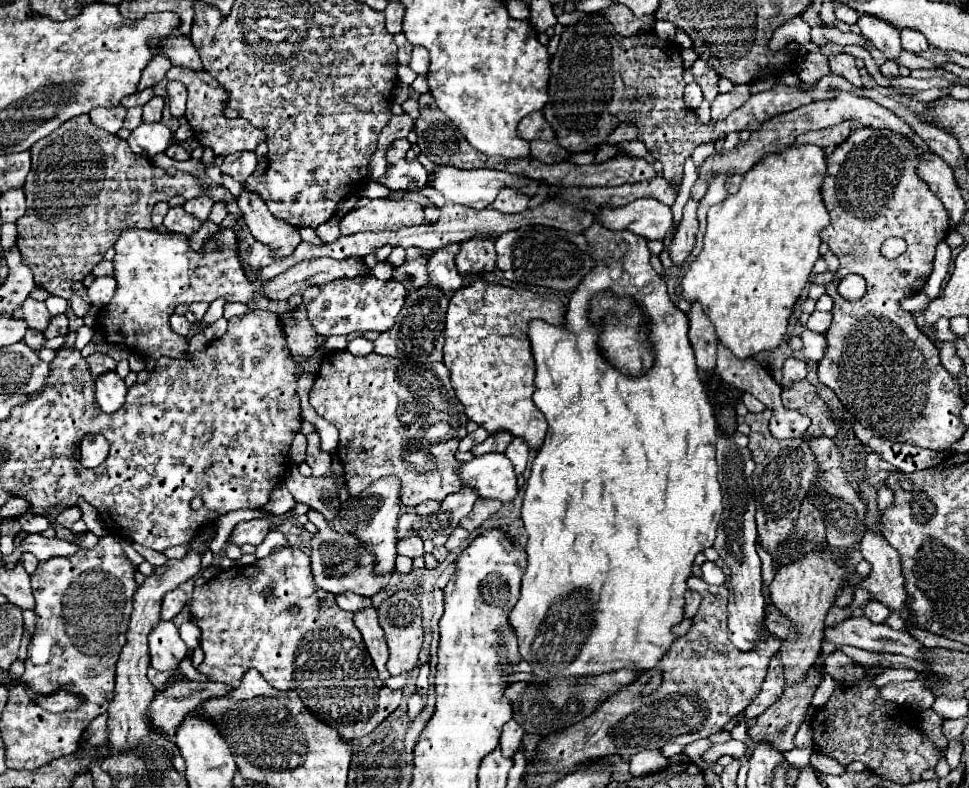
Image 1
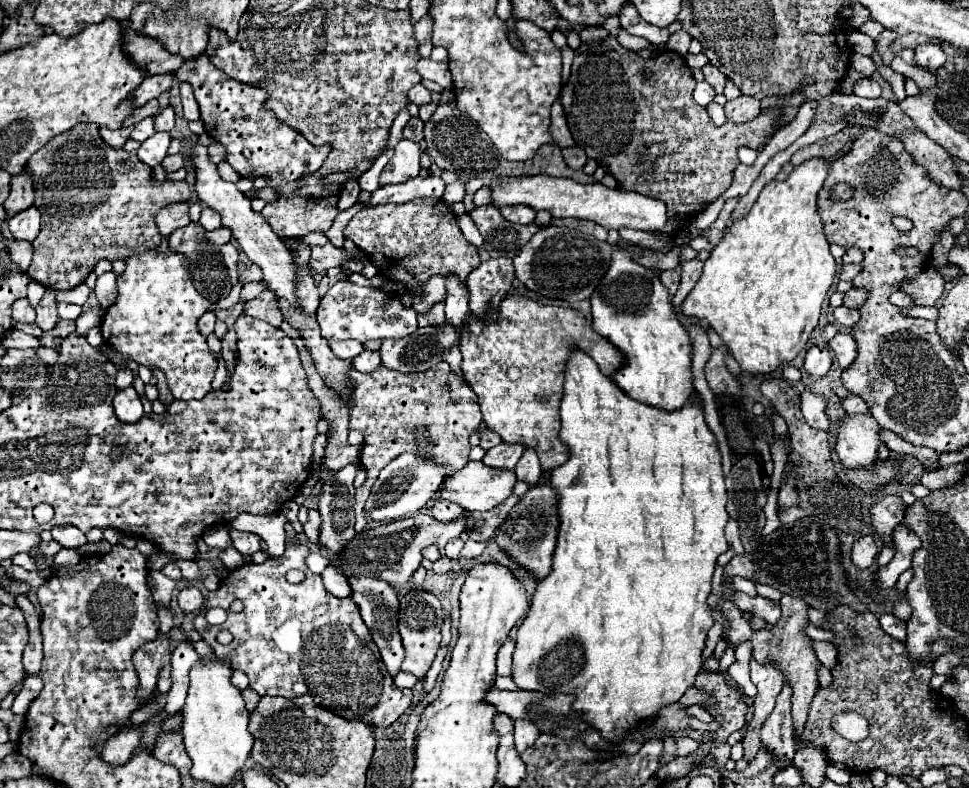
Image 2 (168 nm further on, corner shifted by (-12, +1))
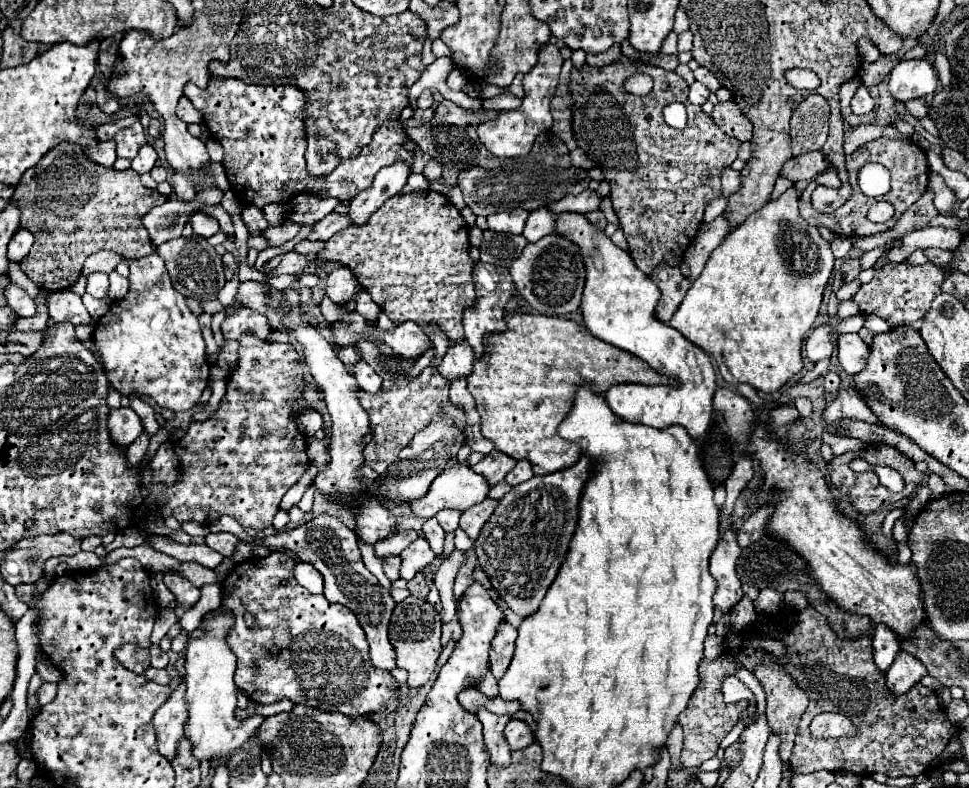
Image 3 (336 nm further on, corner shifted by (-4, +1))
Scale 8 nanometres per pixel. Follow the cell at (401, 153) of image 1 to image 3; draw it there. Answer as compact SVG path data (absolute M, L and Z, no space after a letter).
M396 160L392 166L382 168L376 174L372 186L368 190L362 190L350 202L350 210L348 210L350 224L354 224L354 226L366 224L370 220L370 214L374 214L374 210L378 210L388 198L400 194L410 172L412 172L410 166L404 164L402 160Z

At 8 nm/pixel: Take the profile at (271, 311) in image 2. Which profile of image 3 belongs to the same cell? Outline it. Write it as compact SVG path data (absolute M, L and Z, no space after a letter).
M240 308L234 314L226 316L226 320L220 326L224 338L228 340L236 340L242 334L256 334L258 338L268 338L272 334L272 328L268 326L268 320L250 308Z

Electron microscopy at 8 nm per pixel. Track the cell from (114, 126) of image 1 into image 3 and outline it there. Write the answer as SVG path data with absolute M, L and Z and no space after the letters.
M108 140L108 142L98 142L96 146L86 148L86 156L88 156L94 164L100 164L100 166L112 168L112 166L114 166L114 162L116 162L114 140Z

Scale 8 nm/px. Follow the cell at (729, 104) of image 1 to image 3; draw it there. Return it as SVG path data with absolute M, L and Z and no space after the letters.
M732 100L716 104L710 116L720 130L732 134L734 138L740 138L740 142L748 142L752 138L750 120L740 112L740 108Z

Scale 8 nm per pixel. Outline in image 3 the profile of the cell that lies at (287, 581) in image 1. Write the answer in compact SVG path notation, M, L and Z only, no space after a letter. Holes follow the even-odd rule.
M272 552L266 558L254 556L236 564L222 584L224 600L218 610L232 610L236 614L236 626L226 638L228 646L238 656L238 668L234 674L236 688L242 690L256 704L274 704L282 698L290 698L294 704L312 706L316 710L334 710L350 718L376 714L396 694L398 682L388 670L380 670L370 662L368 642L356 616L346 610L346 606L330 604L322 594L310 594L292 578L292 570L294 560L288 554ZM246 612L260 618L260 622L256 620L256 626L250 630L246 628L242 616ZM274 644L282 648L278 656L270 654L268 650Z

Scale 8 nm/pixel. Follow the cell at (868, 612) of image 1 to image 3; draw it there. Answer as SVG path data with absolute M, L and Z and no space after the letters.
M876 626L874 630L874 638L872 638L872 648L874 648L874 664L886 672L892 662L894 662L894 656L898 654L900 650L900 642L898 638L894 638L896 634L890 632L886 626Z

